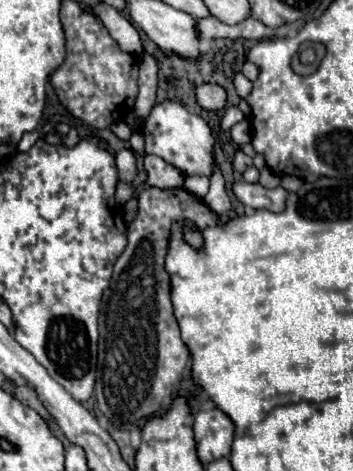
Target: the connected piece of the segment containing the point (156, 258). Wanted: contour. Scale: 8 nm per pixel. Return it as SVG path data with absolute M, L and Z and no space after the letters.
M148 187L138 195L138 213L134 221L128 225L128 245L118 257L114 265L114 275L110 279L110 287L104 291L102 307L100 307L100 343L98 343L98 375L96 375L96 401L100 411L112 421L112 423L128 423L138 419L148 419L154 415L162 401L172 395L174 385L182 377L182 371L186 367L186 361L190 357L190 351L186 343L180 339L178 323L172 313L172 301L170 301L170 275L164 267L164 257L168 253L168 241L172 233L174 223L190 221L192 225L184 225L184 241L200 249L202 229L218 225L218 215L194 193L186 191L184 187L178 189L158 189Z

